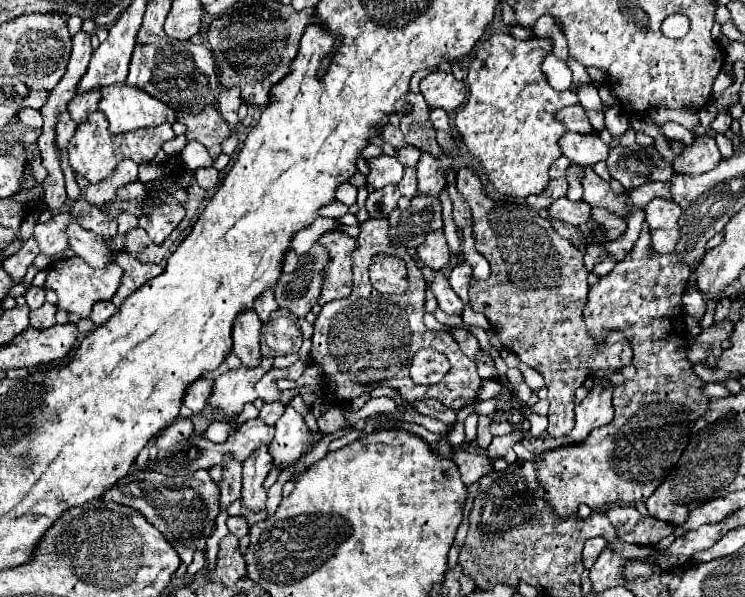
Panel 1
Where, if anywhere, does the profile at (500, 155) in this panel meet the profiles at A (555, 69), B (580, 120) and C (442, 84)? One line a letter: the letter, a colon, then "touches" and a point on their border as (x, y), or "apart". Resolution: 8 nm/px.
A: touches (547, 77)
B: touches (560, 119)
C: touches (466, 95)

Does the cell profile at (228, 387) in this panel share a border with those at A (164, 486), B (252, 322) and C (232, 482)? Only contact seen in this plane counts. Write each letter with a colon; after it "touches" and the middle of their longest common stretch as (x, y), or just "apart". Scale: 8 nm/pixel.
A: apart
B: touches (253, 366)
C: apart

